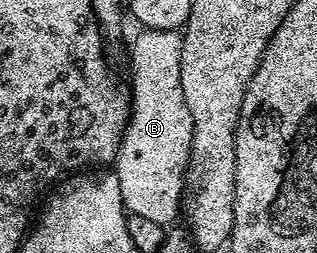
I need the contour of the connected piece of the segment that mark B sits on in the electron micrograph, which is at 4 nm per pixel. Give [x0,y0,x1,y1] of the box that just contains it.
[116,27,194,228]

